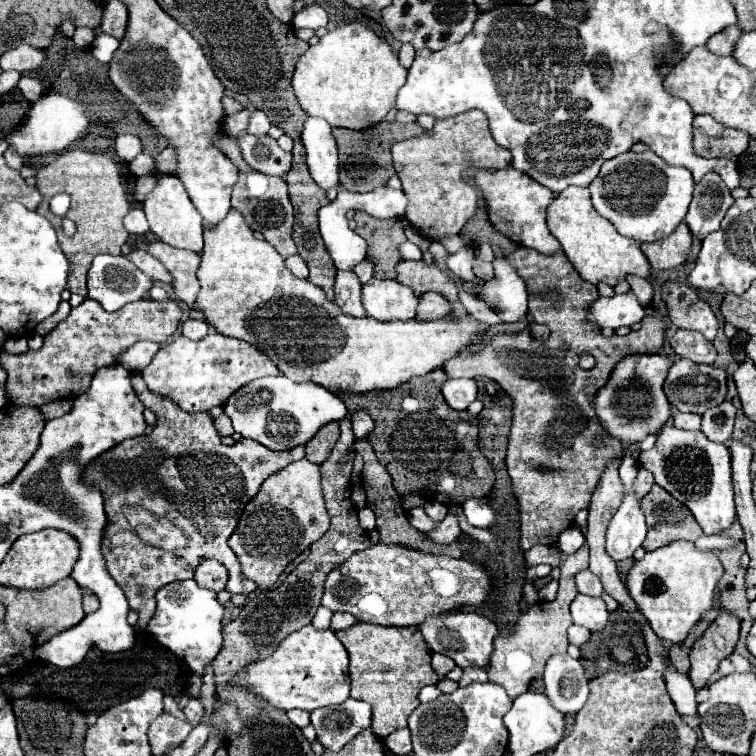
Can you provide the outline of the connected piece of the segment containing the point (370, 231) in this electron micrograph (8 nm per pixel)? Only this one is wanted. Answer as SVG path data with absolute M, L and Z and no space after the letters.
M355 211L357 233L369 243L367 257L375 263L375 277L395 279L395 265L401 261L397 245L407 241L403 219L375 219Z

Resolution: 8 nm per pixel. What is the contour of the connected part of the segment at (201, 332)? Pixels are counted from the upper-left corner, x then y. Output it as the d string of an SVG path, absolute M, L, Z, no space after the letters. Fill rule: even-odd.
M187 319L181 325L181 333L189 339L203 339L209 333L209 325L205 321L197 321L197 319Z

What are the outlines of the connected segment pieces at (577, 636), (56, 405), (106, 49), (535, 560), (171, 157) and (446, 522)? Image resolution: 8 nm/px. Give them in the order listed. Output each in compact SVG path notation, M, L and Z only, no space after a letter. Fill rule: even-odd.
M571 625L571 627L569 627L569 643L571 643L571 645L581 647L583 643L589 641L589 637L591 637L591 631L589 631L589 629L585 629L585 627L581 627L581 625Z
M57 399L57 401L41 405L41 411L45 413L45 419L51 419L51 413L69 413L71 411L71 401Z
M99 33L93 41L93 55L95 55L97 61L109 63L113 53L117 51L117 47L119 47L119 41L115 37L111 37L107 33Z
M535 545L535 547L531 547L531 549L525 553L525 563L527 563L527 567L539 565L539 563L549 563L549 565L557 567L557 565L561 563L561 555L557 555L553 547Z
M169 145L165 147L157 157L155 157L155 167L161 173L167 175L177 175L177 151Z
M447 513L447 517L439 523L439 527L429 533L429 537L437 543L451 543L459 535L461 527L459 527L459 517L455 513Z

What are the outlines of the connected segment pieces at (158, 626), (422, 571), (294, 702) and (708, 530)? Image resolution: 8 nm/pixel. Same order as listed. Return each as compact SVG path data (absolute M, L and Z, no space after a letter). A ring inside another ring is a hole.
M193 579L169 583L156 592L156 610L150 621L150 633L175 657L183 659L193 673L203 675L203 667L211 663L221 649L223 605L215 593L197 587Z
M379 543L355 553L327 577L321 605L331 611L353 613L365 623L407 627L461 605L481 605L487 593L489 579L475 577L475 567L469 561L423 553L407 545Z
M307 625L287 635L269 657L245 665L239 673L233 675L231 685L255 693L281 711L305 709L311 713L319 707L337 705L349 699L347 665L347 651L335 633L331 629L319 631L313 625Z
M665 425L657 433L655 447L651 451L641 451L639 465L653 473L657 485L689 507L705 535L727 531L735 523L731 453L723 443L709 441L701 431L683 431Z

